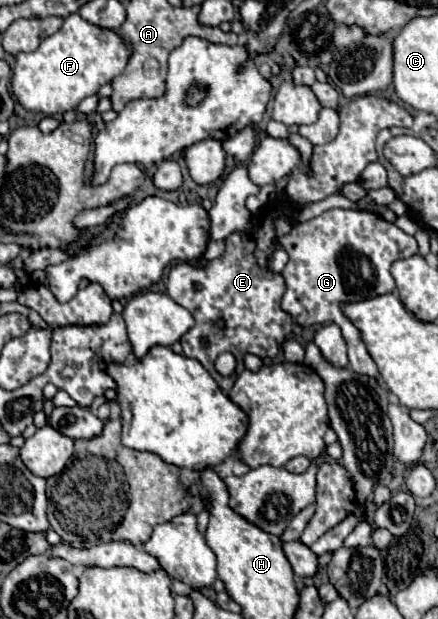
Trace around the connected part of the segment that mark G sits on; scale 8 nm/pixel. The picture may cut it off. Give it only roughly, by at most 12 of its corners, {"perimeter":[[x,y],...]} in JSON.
{"perimeter":[[329,209],[275,243],[281,309],[337,323],[349,367],[381,383],[339,309],[395,291],[417,241],[379,213]]}

